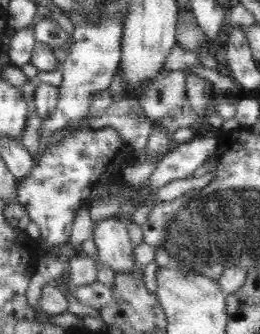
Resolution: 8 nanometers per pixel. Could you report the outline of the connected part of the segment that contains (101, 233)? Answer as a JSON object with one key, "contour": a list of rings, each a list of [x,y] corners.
{"contour":[[[113,216],[105,218],[104,220],[99,220],[97,224],[93,227],[92,239],[95,242],[95,246],[98,250],[97,260],[105,263],[109,268],[113,269],[113,272],[133,272],[137,269],[141,269],[141,274],[143,274],[143,268],[136,268],[134,256],[133,256],[133,246],[131,245],[131,238],[127,233],[127,228],[121,219]]]}

